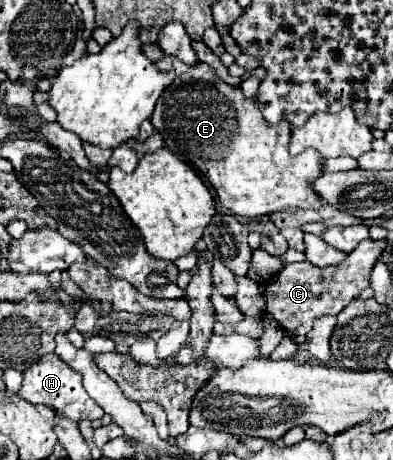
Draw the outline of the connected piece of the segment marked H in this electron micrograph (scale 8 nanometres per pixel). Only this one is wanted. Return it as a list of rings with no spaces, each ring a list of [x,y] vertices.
[[[48,353],[44,357],[40,357],[38,363],[34,363],[30,369],[26,369],[24,383],[18,389],[18,395],[32,405],[46,405],[54,411],[60,411],[66,417],[70,417],[72,421],[80,421],[80,419],[94,421],[104,415],[102,407],[96,405],[96,401],[84,391],[82,377],[76,371],[72,371],[56,353]]]

